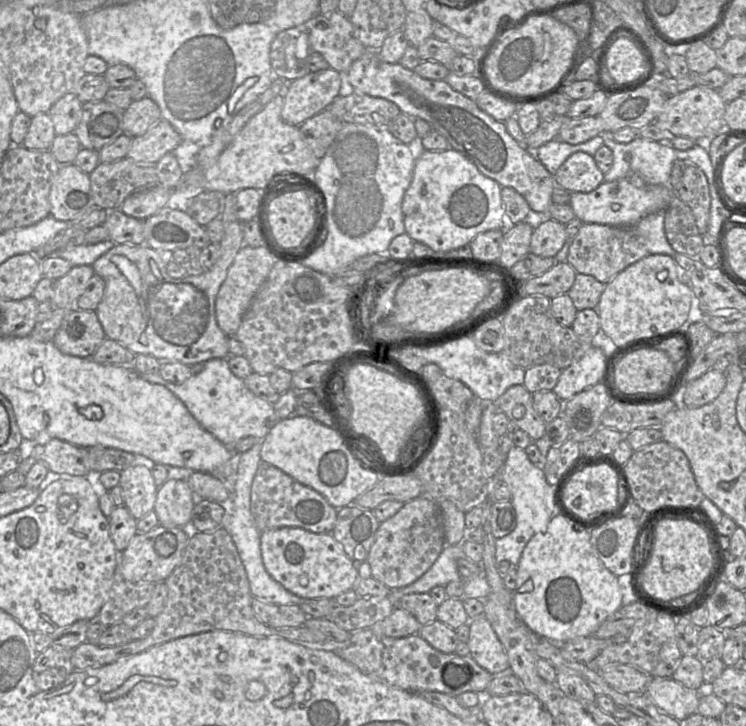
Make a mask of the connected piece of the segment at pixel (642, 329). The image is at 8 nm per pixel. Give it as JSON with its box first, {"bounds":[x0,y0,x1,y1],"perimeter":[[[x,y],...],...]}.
{"bounds":[596,254,695,346],"perimeter":[[[648,254],[618,273],[600,297],[596,308],[600,318],[600,328],[617,346],[634,339],[671,333],[674,329],[686,328],[691,304],[695,300],[693,291],[679,280],[674,259],[665,254]]]}

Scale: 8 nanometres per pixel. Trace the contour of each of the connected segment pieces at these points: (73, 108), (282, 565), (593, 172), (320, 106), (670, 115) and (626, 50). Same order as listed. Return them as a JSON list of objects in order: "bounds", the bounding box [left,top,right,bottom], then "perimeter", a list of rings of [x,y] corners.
[{"bounds":[48,92,83,135],"perimeter":[[[74,92],[67,93],[48,110],[56,135],[73,133],[82,117],[83,103]]]},{"bounds":[261,527,358,598],"perimeter":[[[281,527],[261,532],[265,569],[291,593],[302,598],[335,598],[353,589],[358,580],[357,564],[330,533],[313,533],[300,527]]]},{"bounds":[553,152,604,192],"perimeter":[[[575,152],[553,174],[556,185],[572,192],[591,192],[604,182],[592,155]]]},{"bounds":[280,68,342,126],"perimeter":[[[328,68],[293,81],[285,81],[280,91],[284,97],[281,118],[284,122],[299,126],[307,119],[323,111],[339,96],[342,73]]]},{"bounds":[650,86,728,140],"perimeter":[[[694,86],[677,95],[668,97],[662,111],[650,125],[666,129],[674,137],[688,137],[693,140],[715,137],[718,133],[728,130],[724,120],[726,104],[718,89]]]},{"bounds":[600,37,646,85],"perimeter":[[[627,37],[612,41],[600,55],[600,72],[611,85],[629,83],[646,71],[646,61]]]}]

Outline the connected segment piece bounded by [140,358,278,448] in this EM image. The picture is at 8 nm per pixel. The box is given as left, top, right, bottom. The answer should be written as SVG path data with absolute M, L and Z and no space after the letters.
M214 358L206 361L200 372L194 373L182 384L168 382L158 373L140 375L145 381L163 385L170 390L184 403L198 423L228 448L233 447L240 439L248 436L252 436L256 439L264 439L272 427L278 422L273 404L254 395L246 387L243 379L232 374L225 358Z

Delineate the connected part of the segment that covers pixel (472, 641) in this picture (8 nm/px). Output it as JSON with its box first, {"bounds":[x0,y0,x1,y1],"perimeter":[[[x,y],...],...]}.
{"bounds":[469,616,508,675],"perimeter":[[[480,616],[470,619],[469,627],[469,655],[492,675],[507,670],[508,656],[487,618]]]}

